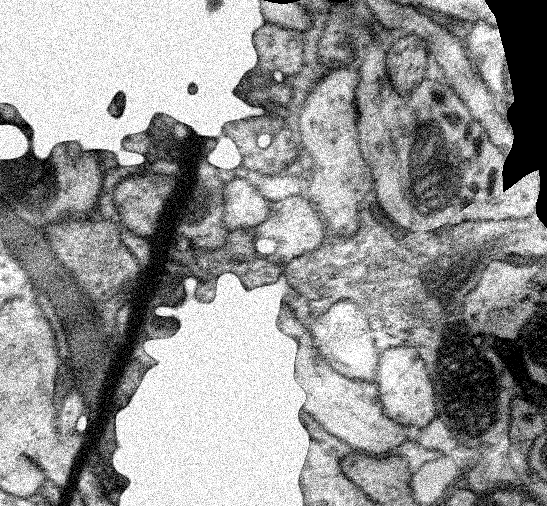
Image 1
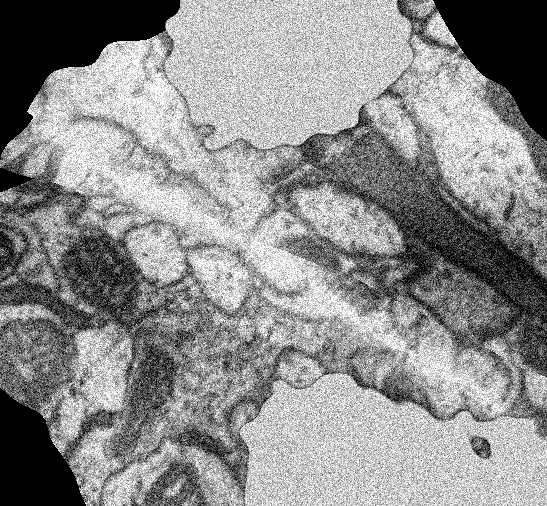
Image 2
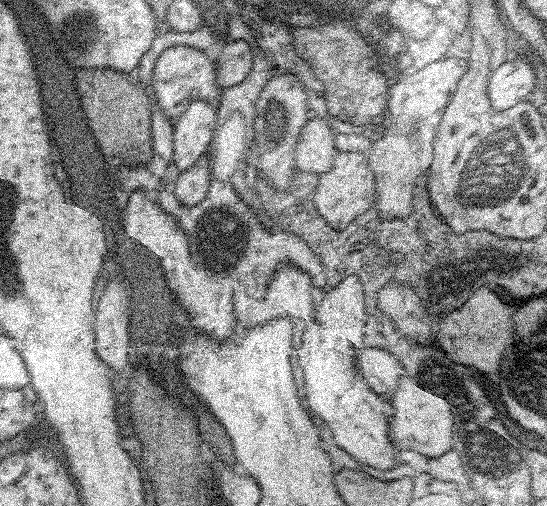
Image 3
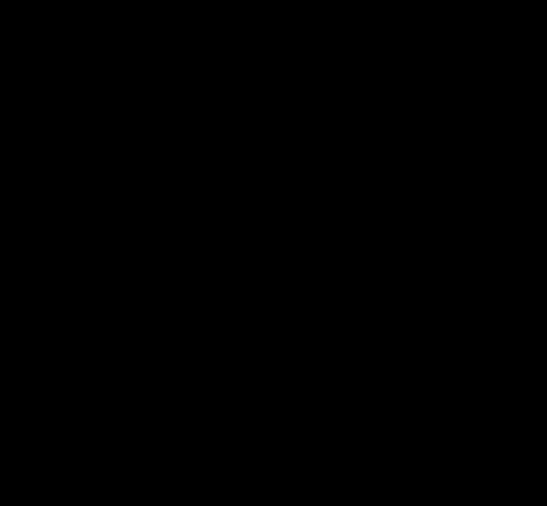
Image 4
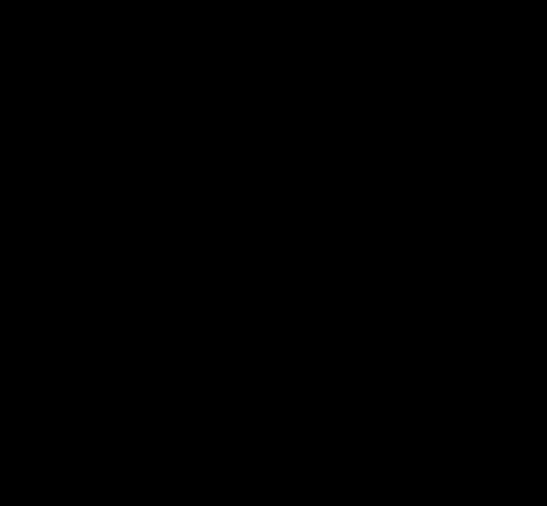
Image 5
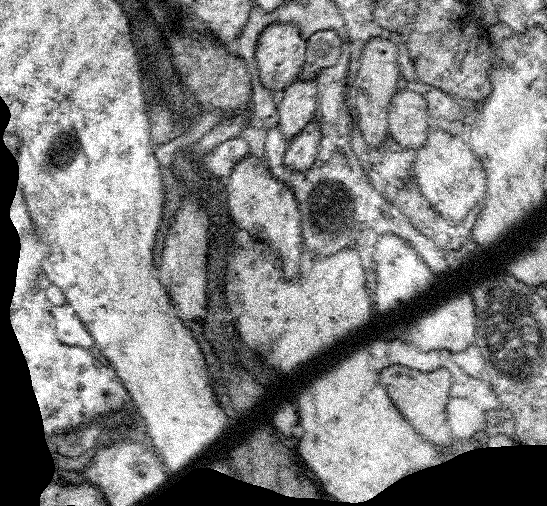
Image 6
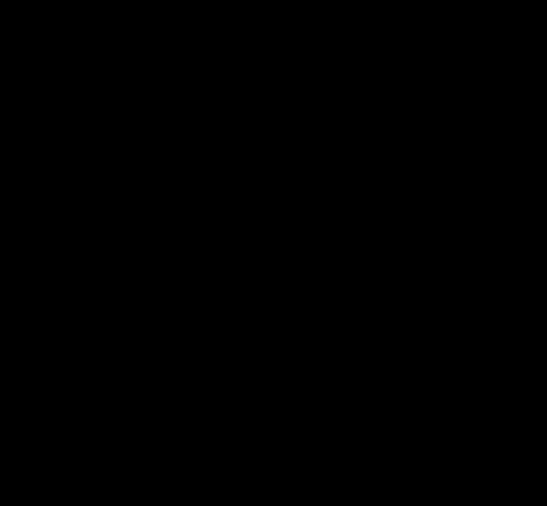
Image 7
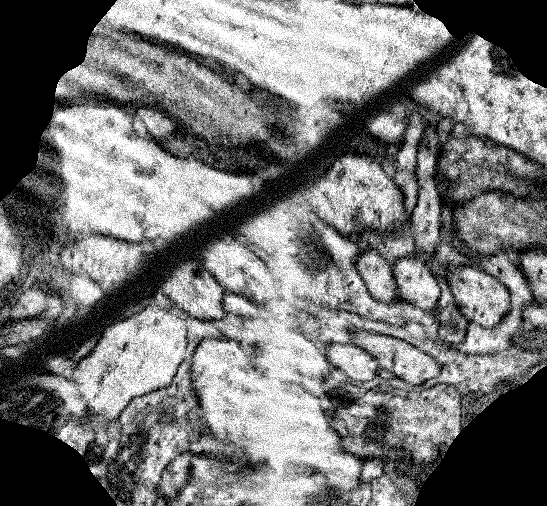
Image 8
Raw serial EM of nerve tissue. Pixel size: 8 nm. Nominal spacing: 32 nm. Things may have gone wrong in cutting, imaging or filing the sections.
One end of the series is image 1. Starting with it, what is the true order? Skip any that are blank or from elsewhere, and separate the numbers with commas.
1, 2, 3, 6, 8

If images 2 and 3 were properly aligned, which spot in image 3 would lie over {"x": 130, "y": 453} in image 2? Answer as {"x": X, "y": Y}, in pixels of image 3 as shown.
{"x": 495, "y": 247}

